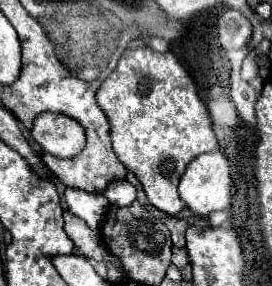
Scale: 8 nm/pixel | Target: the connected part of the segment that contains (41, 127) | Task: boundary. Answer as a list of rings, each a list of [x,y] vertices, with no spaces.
[[[45,112],[39,114],[31,130],[35,142],[43,152],[57,158],[73,158],[85,148],[85,130],[83,126],[65,114]]]

